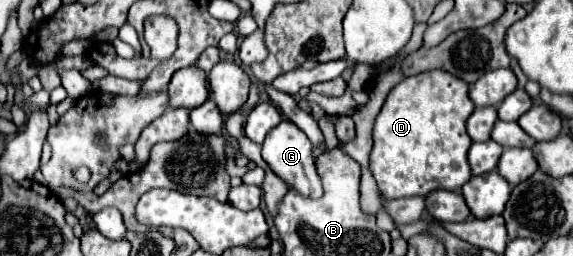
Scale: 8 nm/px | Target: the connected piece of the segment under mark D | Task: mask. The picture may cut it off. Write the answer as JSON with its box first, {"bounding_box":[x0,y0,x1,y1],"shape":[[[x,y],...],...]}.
{"bounding_box":[370,69,474,201],"shape":[[[434,69],[406,77],[394,85],[374,123],[374,149],[370,171],[386,201],[398,197],[426,197],[434,189],[460,189],[470,177],[468,149],[472,139],[466,133],[466,119],[474,103],[468,97],[468,83]]]}

